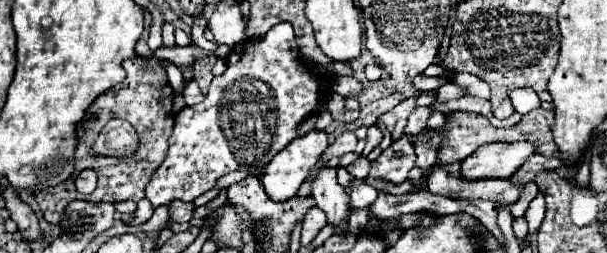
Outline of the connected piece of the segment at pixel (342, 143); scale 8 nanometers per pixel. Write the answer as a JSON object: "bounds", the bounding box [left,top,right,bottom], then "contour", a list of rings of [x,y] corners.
{"bounds":[311,132,357,176],"contour":[[[343,132],[343,134],[339,134],[337,140],[325,150],[325,154],[321,156],[321,160],[315,164],[315,168],[311,170],[311,176],[313,176],[325,162],[329,162],[331,158],[343,156],[343,154],[347,154],[347,152],[353,152],[355,146],[357,146],[357,136],[355,136],[355,132]]]}

